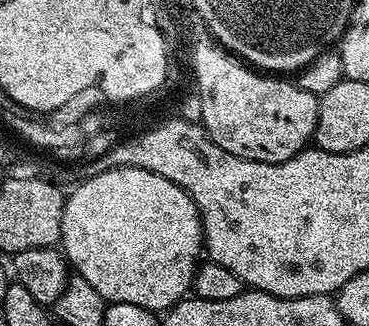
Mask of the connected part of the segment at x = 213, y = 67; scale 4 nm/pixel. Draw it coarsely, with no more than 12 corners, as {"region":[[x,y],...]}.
{"region":[[197,47],[201,124],[280,165],[314,138],[319,98]]}

